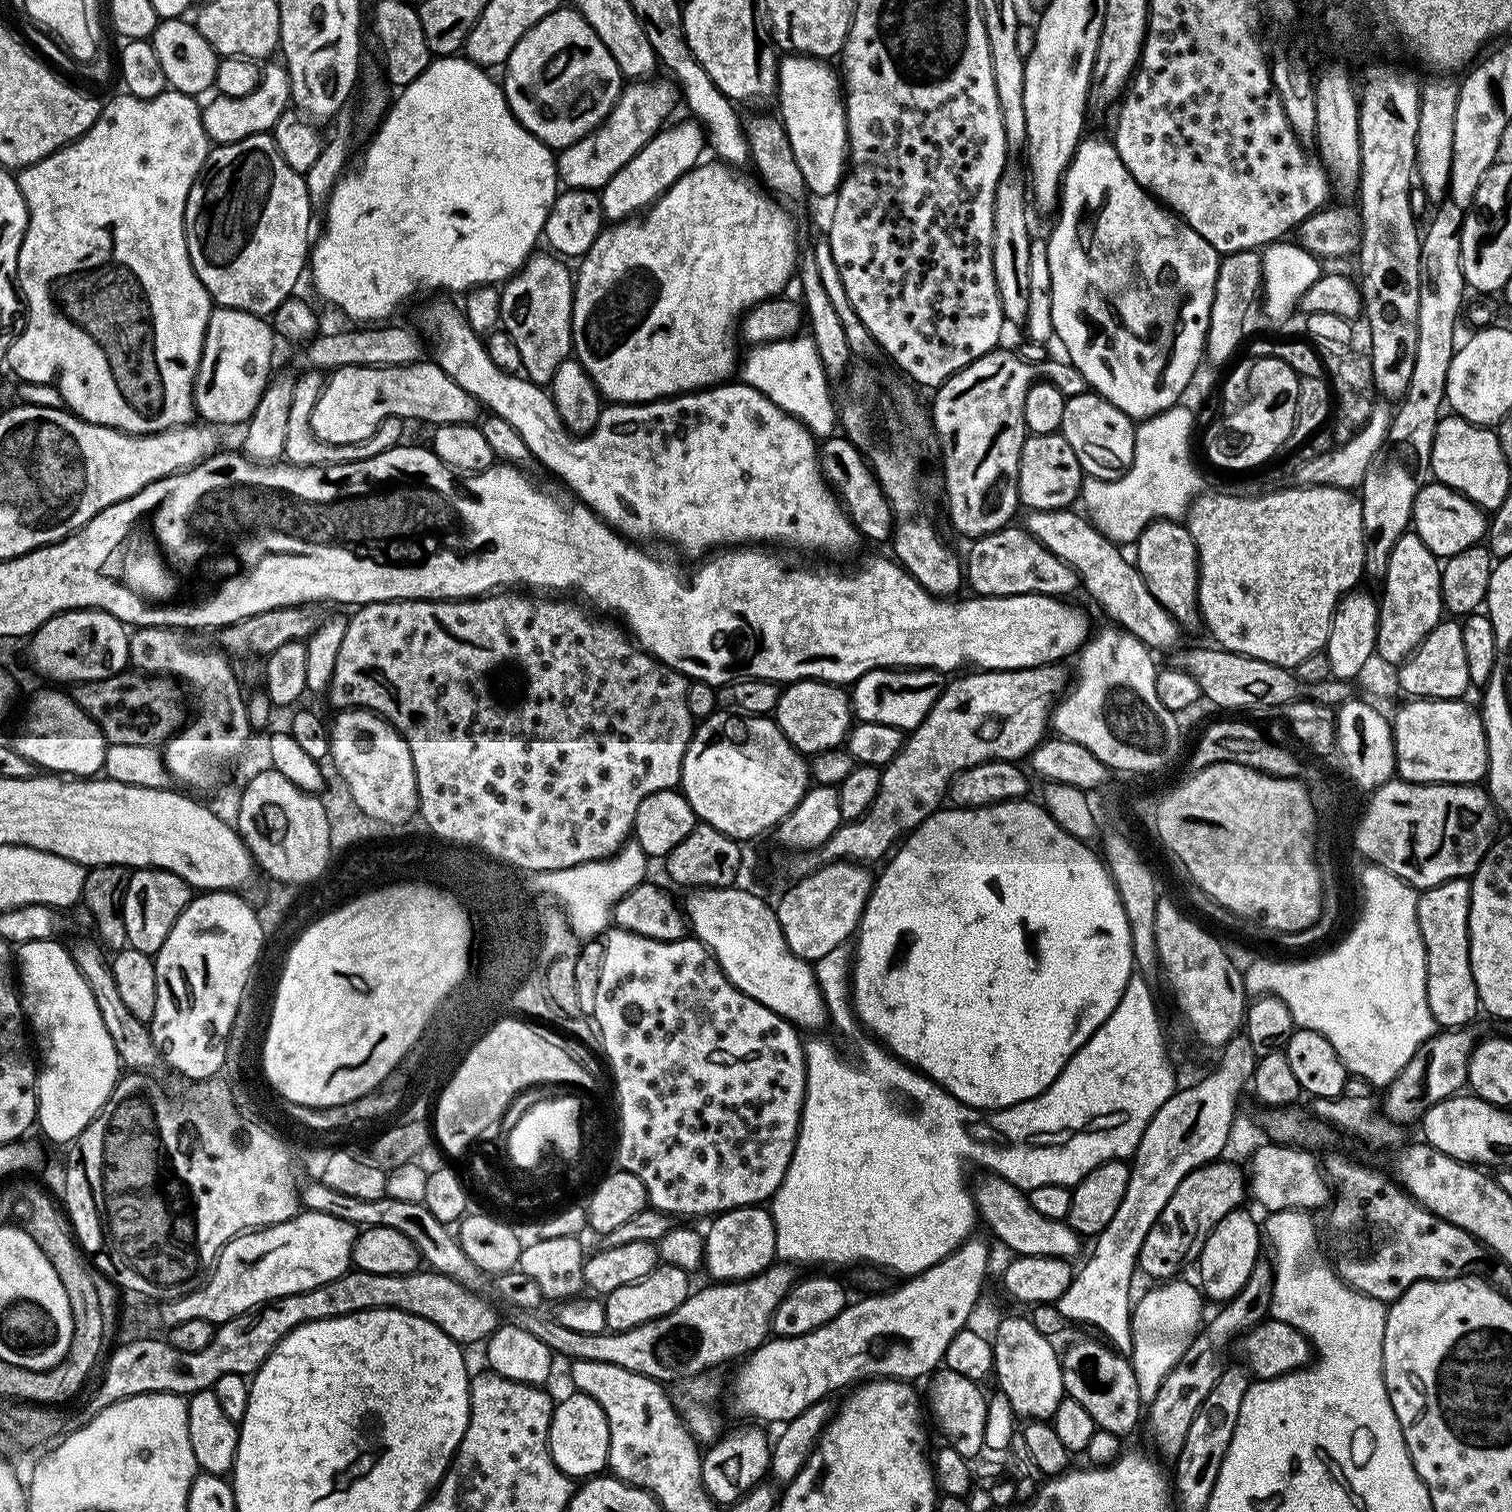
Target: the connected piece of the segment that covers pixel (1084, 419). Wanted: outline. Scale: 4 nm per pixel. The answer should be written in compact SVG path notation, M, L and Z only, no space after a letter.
M1091 390L1065 399L1060 435L1070 442L1085 473L1093 480L1116 480L1130 470L1134 458L1136 424L1118 406L1102 399Z

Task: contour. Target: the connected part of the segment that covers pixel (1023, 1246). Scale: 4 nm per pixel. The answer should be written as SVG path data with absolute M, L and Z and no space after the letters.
M989 1175L988 1180L974 1188L974 1199L979 1219L988 1223L988 1228L1016 1256L1053 1256L1071 1261L1080 1252L1082 1237L1065 1221L1042 1218L1034 1206L1030 1206L1027 1195L1015 1188L1001 1176Z

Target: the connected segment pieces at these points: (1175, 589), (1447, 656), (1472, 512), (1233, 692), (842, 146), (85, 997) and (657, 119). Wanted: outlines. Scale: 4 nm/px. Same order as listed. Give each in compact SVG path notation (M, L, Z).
M1154 520L1147 524L1134 545L1134 563L1146 587L1174 619L1181 629L1200 628L1200 607L1198 606L1198 586L1200 585L1200 555L1190 538L1187 523L1178 520Z
M1444 618L1416 651L1399 665L1399 691L1408 698L1421 700L1458 700L1470 688L1470 666L1466 666L1466 650L1462 643L1461 621Z
M1439 482L1425 483L1414 498L1411 527L1417 536L1426 542L1426 546L1437 558L1447 558L1462 550L1472 548L1485 539L1488 520L1485 509L1478 507L1461 492Z
M1219 646L1212 648L1188 648L1185 652L1176 650L1171 653L1171 667L1182 670L1198 682L1201 697L1209 700L1216 708L1229 708L1229 713L1256 712L1259 708L1283 709L1284 705L1299 700L1302 685L1295 671L1262 662L1258 658L1243 656L1237 652L1226 652Z
M803 54L783 58L776 69L779 117L809 193L831 197L843 183L847 165L847 111L841 79L821 59Z
M53 938L19 945L14 964L18 969L20 1007L38 1049L36 1124L46 1139L68 1146L108 1101L120 1081L122 1065L86 978L82 978L71 951L58 941Z
M649 78L628 82L621 87L620 96L610 114L592 132L569 148L559 149L556 156L556 175L568 190L603 190L606 182L618 174L669 123L668 115L678 108L678 88L671 79Z

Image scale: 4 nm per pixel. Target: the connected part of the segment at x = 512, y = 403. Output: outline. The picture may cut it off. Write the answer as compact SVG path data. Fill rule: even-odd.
M432 304L424 312L424 320L428 323L428 328L436 332L436 356L435 363L446 373L462 390L466 390L481 405L488 407L487 411L498 418L506 418L514 430L518 430L518 435L522 437L522 442L530 450L532 460L540 463L542 467L549 468L560 480L568 483L568 488L573 497L579 503L592 509L604 523L616 529L621 536L632 542L648 542L644 540L669 540L672 544L677 544L688 556L700 556L711 553L713 550L723 549L725 546L780 546L776 544L789 544L792 548L801 548L804 552L829 552L836 556L839 552L844 552L847 548L852 548L856 543L861 543L862 537L852 524L852 519L844 511L843 504L840 503L835 491L826 483L822 475L822 469L818 459L818 440L813 436L811 430L799 420L788 416L774 402L767 400L758 390L754 390L749 384L743 382L725 382L711 388L673 396L662 400L651 400L649 404L612 404L601 411L597 418L597 424L588 435L573 435L569 432L562 418L559 417L558 410L552 401L551 395L541 385L533 384L531 380L520 374L503 372L490 362L485 341L481 339L475 330L468 325L464 319L463 311L452 304Z

